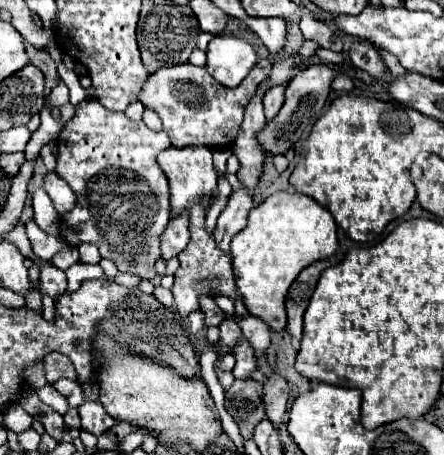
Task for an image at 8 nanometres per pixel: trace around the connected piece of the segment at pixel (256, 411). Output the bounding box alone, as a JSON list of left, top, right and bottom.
[225,379,265,437]

